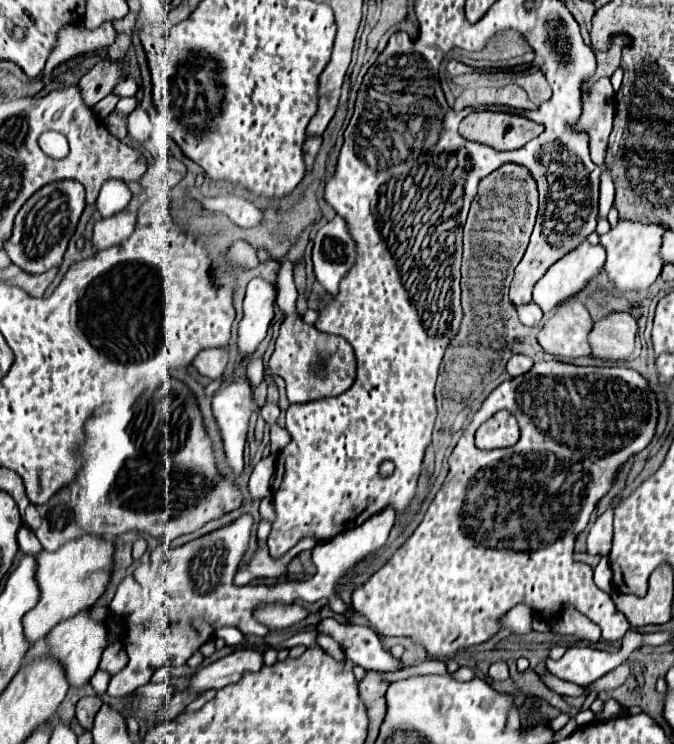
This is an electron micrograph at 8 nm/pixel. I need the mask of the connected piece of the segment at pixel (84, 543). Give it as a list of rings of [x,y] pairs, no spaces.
[[[82,535],[70,543],[64,543],[58,551],[42,551],[36,557],[38,569],[36,579],[40,585],[38,605],[24,617],[24,633],[30,643],[36,643],[60,621],[70,619],[72,615],[90,609],[98,597],[106,591],[114,567],[114,541],[96,535]]]

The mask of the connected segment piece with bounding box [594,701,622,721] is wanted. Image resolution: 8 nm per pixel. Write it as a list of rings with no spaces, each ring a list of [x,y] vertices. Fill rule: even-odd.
[[[606,701],[606,703],[604,703],[602,713],[600,713],[600,715],[596,715],[596,717],[594,717],[594,721],[610,721],[610,719],[614,719],[620,711],[622,711],[622,707],[616,707],[616,703]]]

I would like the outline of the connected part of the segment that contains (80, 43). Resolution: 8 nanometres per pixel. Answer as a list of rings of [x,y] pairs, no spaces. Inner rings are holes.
[[[104,23],[104,27],[98,27],[96,31],[90,31],[82,25],[66,27],[64,31],[60,31],[58,43],[56,43],[46,67],[44,67],[42,77],[44,79],[50,77],[50,73],[58,65],[62,65],[62,63],[66,63],[78,55],[110,47],[114,43],[114,39],[116,39],[116,31],[114,31],[112,23]]]

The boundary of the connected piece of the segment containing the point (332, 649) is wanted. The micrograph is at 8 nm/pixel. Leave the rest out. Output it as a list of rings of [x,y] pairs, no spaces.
[[[318,633],[318,637],[316,637],[316,643],[328,653],[328,655],[332,655],[336,661],[344,661],[344,652],[340,647],[340,644],[336,643],[336,641],[332,641],[330,637],[326,637],[326,639],[322,639],[322,633]]]

